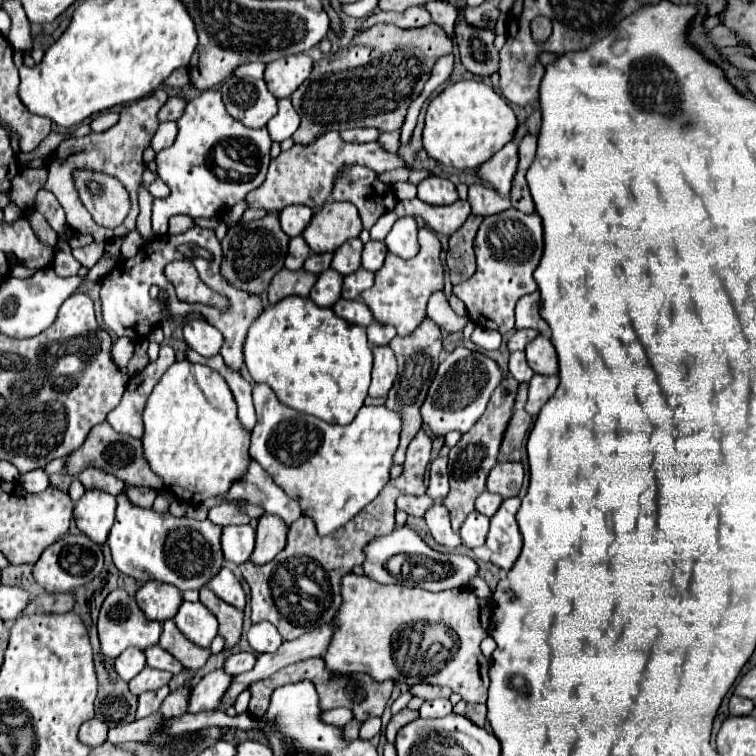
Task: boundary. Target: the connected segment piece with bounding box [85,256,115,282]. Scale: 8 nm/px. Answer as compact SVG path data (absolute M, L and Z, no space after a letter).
M103 256L93 268L91 268L91 272L87 274L87 278L85 280L99 280L99 278L103 278L111 268L115 266L115 260L113 258L109 258L109 256Z

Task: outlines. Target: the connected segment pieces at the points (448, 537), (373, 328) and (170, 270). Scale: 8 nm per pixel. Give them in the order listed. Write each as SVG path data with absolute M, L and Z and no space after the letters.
M435 502L435 506L429 510L429 514L425 514L425 522L437 544L443 544L445 548L451 548L451 550L461 546L461 538L455 536L455 532L451 530L449 512L445 510L445 506L441 502Z
M373 322L371 326L367 326L367 336L373 346L385 346L395 336L395 330L393 330L393 326L383 326L379 322Z
M179 260L169 263L165 268L165 276L173 282L179 300L185 302L201 302L201 304L213 304L213 306L227 306L227 298L219 298L213 294L197 276L197 271L188 260Z

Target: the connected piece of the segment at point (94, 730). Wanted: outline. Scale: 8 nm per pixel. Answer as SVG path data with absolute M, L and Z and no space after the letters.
M93 718L93 720L87 720L81 730L79 730L79 738L81 742L85 742L87 746L91 748L97 748L101 746L105 740L107 740L107 724Z

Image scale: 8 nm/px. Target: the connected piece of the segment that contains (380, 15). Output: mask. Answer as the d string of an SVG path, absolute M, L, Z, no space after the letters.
M419 6L415 8L409 8L405 10L403 14L399 12L373 12L357 32L365 32L365 28L371 28L373 24L379 24L379 22L389 22L389 24L395 24L399 28L413 28L413 26L425 26L429 24L429 14L425 10L421 10Z

